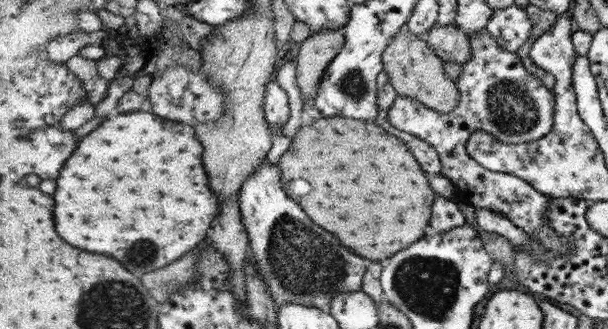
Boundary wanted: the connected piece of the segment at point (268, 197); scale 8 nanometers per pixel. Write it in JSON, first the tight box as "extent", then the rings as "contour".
{"extent":[240,158,369,310],"contour":[[[265,158],[255,167],[240,193],[243,219],[251,239],[252,260],[267,283],[275,308],[283,303],[299,303],[328,310],[335,295],[362,289],[369,260],[351,254],[335,236],[311,222],[301,206],[287,196],[280,180],[279,165]]]}

